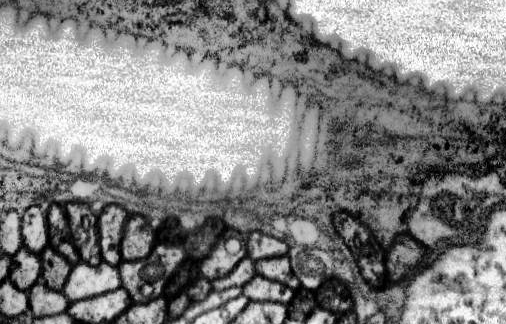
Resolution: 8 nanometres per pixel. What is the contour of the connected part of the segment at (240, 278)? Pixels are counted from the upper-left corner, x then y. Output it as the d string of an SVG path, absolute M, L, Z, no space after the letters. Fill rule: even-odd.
M246 256L228 276L224 276L224 278L220 278L220 280L212 280L212 288L214 288L214 290L226 290L226 288L232 288L232 286L244 286L244 284L248 284L254 276L256 276L254 262Z

